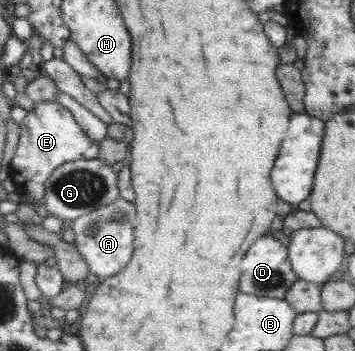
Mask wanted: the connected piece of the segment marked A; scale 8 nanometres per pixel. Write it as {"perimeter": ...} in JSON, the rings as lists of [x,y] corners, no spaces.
{"perimeter":[[[118,198],[107,206],[85,213],[72,221],[72,231],[76,236],[73,244],[79,255],[86,261],[90,272],[100,279],[111,277],[131,261],[135,246],[133,245],[137,225],[135,204]]]}

